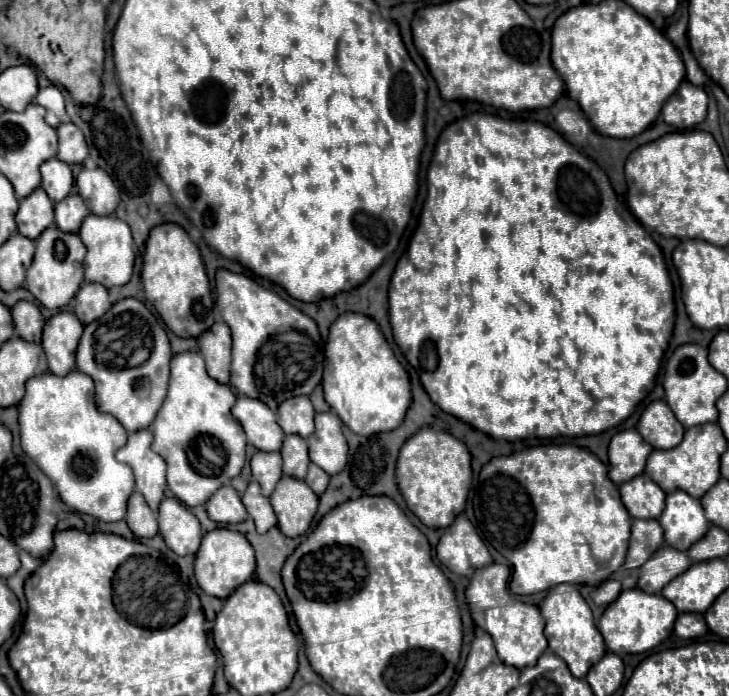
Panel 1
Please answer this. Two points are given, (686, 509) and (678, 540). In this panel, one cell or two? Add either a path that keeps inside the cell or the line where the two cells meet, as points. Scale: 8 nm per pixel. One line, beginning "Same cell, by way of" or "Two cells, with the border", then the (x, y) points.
Same cell, by way of (677, 539)

